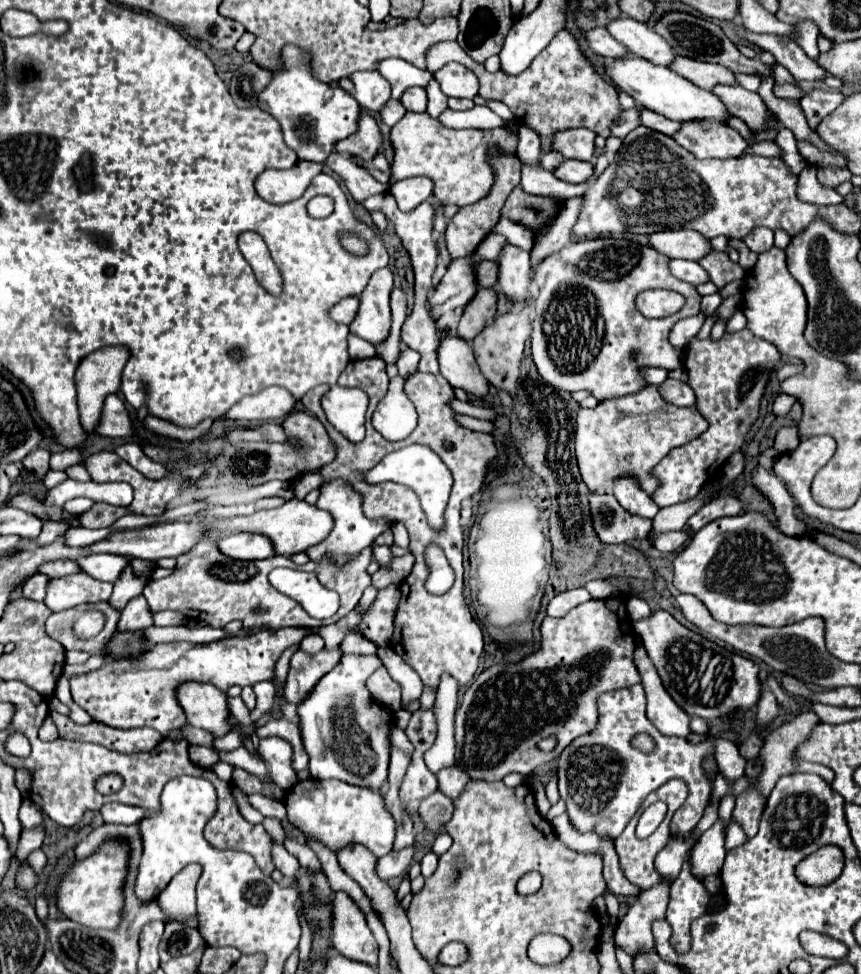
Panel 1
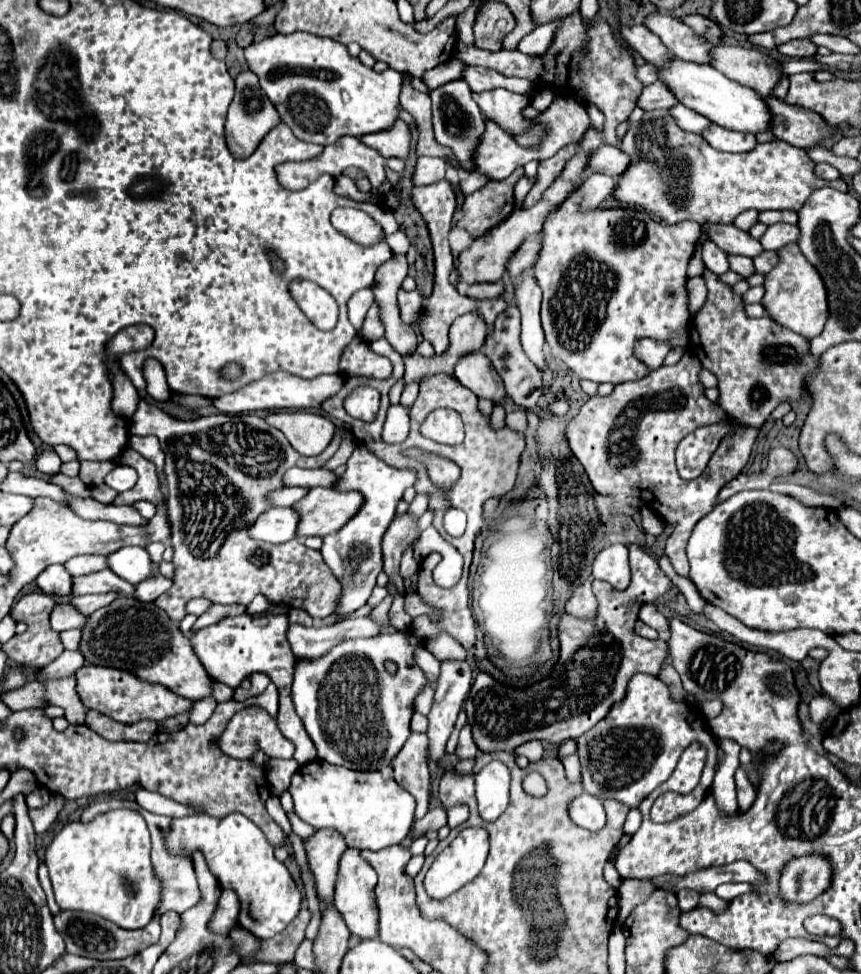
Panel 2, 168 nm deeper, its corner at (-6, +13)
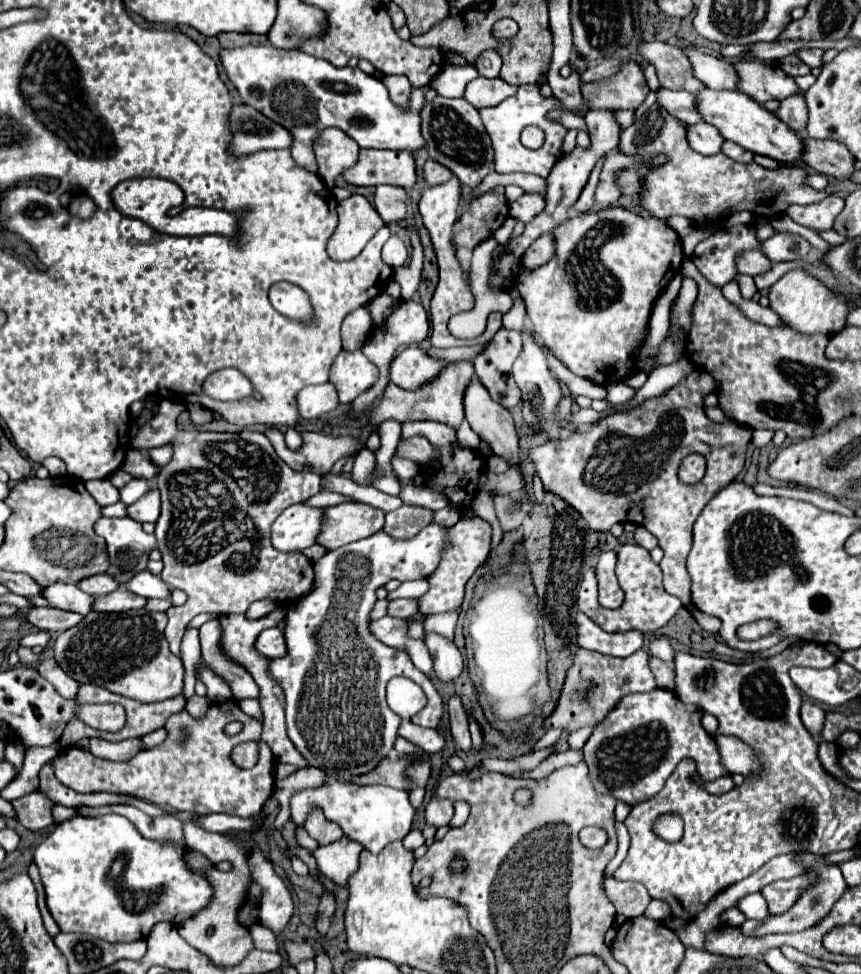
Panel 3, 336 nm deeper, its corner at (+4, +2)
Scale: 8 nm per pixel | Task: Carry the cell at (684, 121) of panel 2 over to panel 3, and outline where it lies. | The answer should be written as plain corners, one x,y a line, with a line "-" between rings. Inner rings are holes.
694,124
688,126
688,142
696,152
704,156
712,156
720,152
724,138
720,138
718,130
714,130
712,124

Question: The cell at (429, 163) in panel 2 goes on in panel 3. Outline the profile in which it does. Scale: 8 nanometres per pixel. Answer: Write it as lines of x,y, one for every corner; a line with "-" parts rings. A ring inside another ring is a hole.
428,160
424,164
424,178
430,186
436,186
436,184
444,184
452,178
454,174
446,168
446,166
440,166
436,160

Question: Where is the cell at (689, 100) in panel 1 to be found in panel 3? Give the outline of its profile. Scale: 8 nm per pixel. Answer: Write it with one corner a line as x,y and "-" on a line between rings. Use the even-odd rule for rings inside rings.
704,88
696,96
698,96
698,106
700,106
698,110
706,118
706,122
714,124
726,140
732,140
740,144
744,150
774,158
782,164
792,164
802,158
802,152
804,152
802,136
794,132
790,126
786,126
784,122
780,122
780,118
776,118
774,112
768,112
756,100
748,98
744,92
738,92
738,90
718,92
718,90

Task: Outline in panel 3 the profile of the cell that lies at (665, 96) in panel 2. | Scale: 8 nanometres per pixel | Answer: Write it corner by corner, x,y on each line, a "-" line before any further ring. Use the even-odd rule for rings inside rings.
660,88
658,92
658,104
662,108
666,108
672,116
676,116
678,120
686,122
686,124
698,124
704,122
702,114
696,108
696,96
690,92
672,92
666,88

